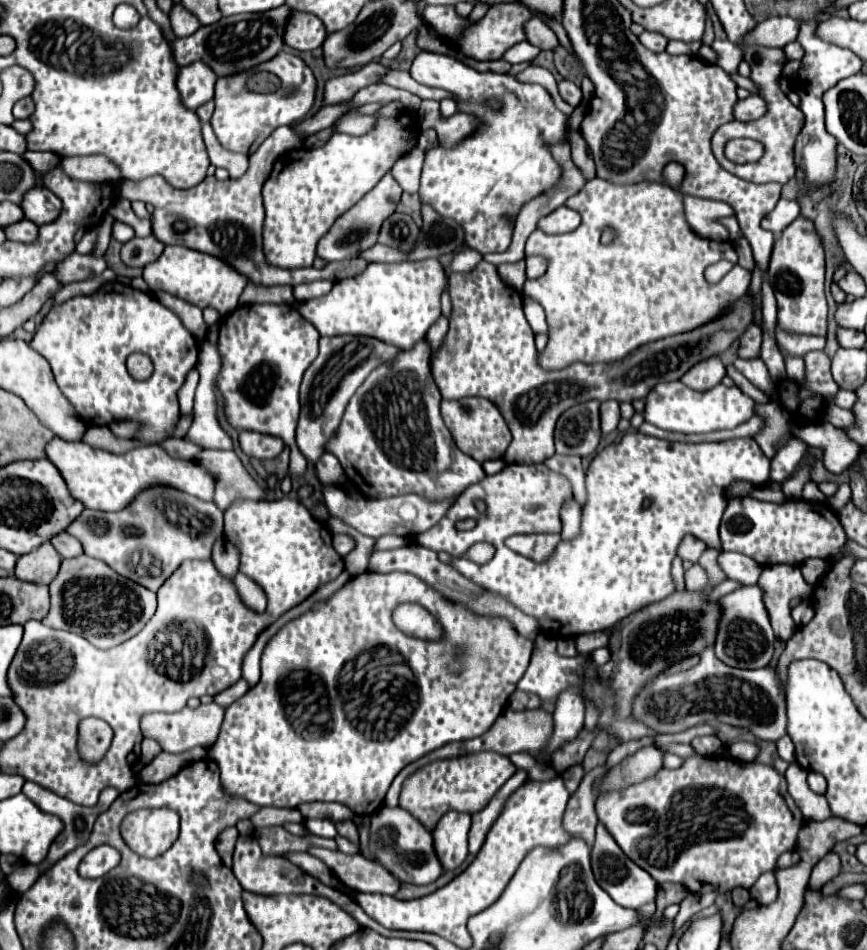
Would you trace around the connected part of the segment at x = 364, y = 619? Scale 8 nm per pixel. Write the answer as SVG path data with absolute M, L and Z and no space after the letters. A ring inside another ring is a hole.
M363 573L353 577L349 583L345 583L331 601L325 601L321 605L315 605L309 613L303 617L287 623L265 647L261 657L261 681L247 691L241 699L237 699L233 705L227 707L225 721L221 725L221 733L217 743L209 749L209 757L217 761L221 769L221 781L225 791L231 795L237 795L241 799L247 799L259 807L297 807L299 803L307 801L337 801L347 805L355 815L373 815L385 799L385 793L395 779L395 775L415 759L423 757L425 753L439 749L453 741L463 739L475 739L483 735L499 717L499 713L505 709L509 695L517 689L517 683L521 681L531 657L531 641L523 635L515 633L513 625L503 617L483 617L477 613L471 613L465 605L445 601L445 597L429 587L423 579L419 579L409 573ZM401 603L416 603L427 609L438 618L443 626L441 641L425 641L415 639L399 631L393 623L393 609ZM451 643L459 643L459 649L451 649Z

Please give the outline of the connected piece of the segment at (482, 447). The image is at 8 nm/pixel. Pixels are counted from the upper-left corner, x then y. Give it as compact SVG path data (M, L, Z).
M463 397L463 399L443 399L441 401L441 417L445 419L447 429L453 435L455 445L475 461L483 463L487 459L501 459L505 455L505 449L511 443L511 433L503 417L499 415L499 409L489 403L489 399L479 397Z

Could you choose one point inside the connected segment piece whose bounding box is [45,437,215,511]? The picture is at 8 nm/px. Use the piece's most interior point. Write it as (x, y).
(104, 481)

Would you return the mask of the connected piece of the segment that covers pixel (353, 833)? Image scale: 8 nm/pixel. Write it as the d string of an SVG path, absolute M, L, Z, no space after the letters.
M339 821L339 823L335 823L335 827L337 827L337 833L339 835L343 835L343 837L347 837L347 839L351 839L353 843L357 843L357 829L355 829L355 825L353 825L353 821Z

